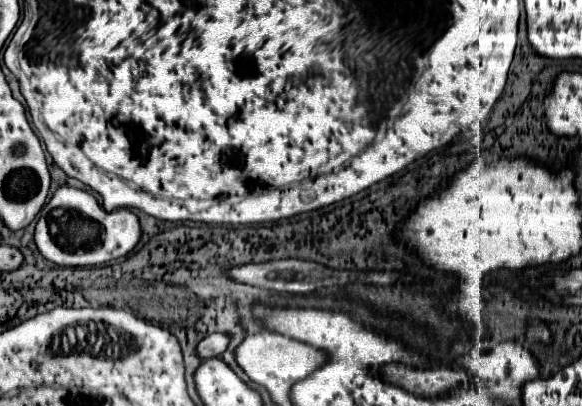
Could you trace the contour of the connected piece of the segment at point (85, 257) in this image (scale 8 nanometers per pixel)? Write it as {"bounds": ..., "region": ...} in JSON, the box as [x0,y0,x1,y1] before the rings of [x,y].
{"bounds":[35,187,141,267],"region":[[[59,187],[49,203],[45,203],[37,217],[35,245],[39,253],[63,267],[87,267],[103,265],[127,255],[141,237],[139,219],[129,209],[105,211],[97,199],[75,187]]]}

